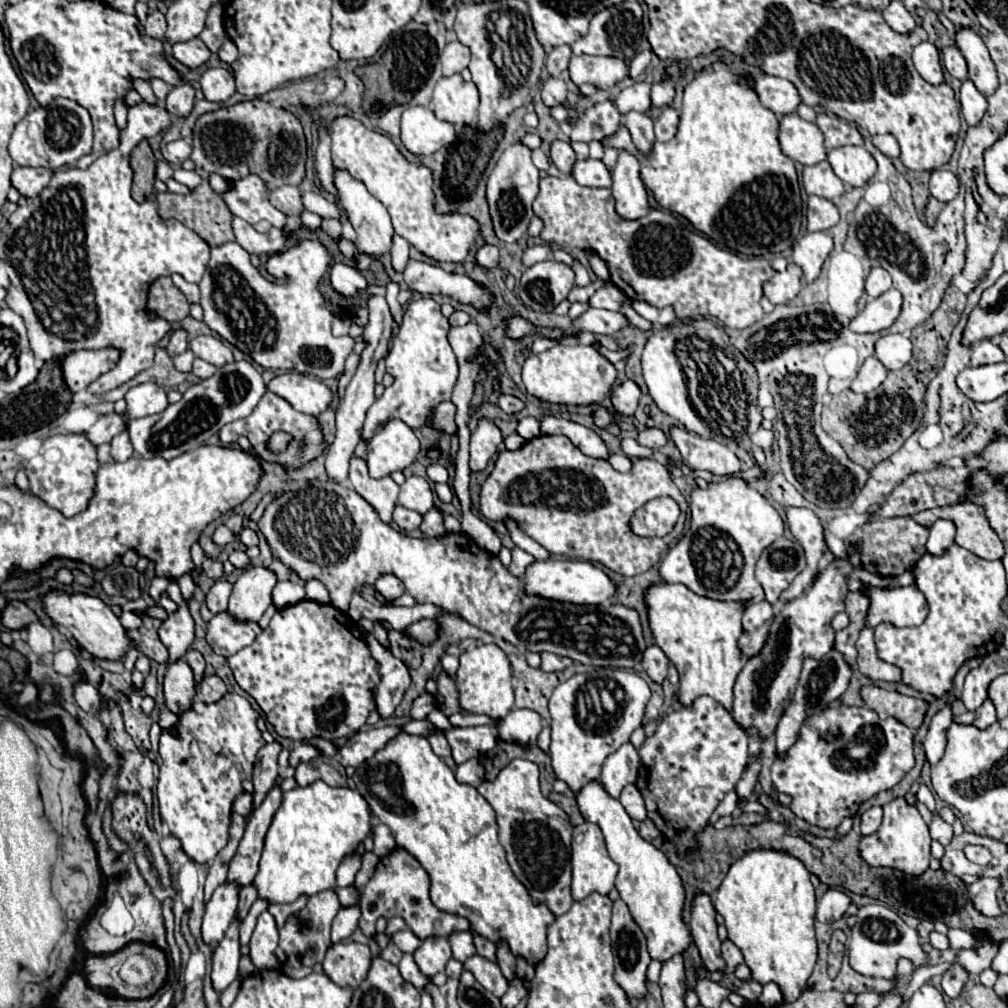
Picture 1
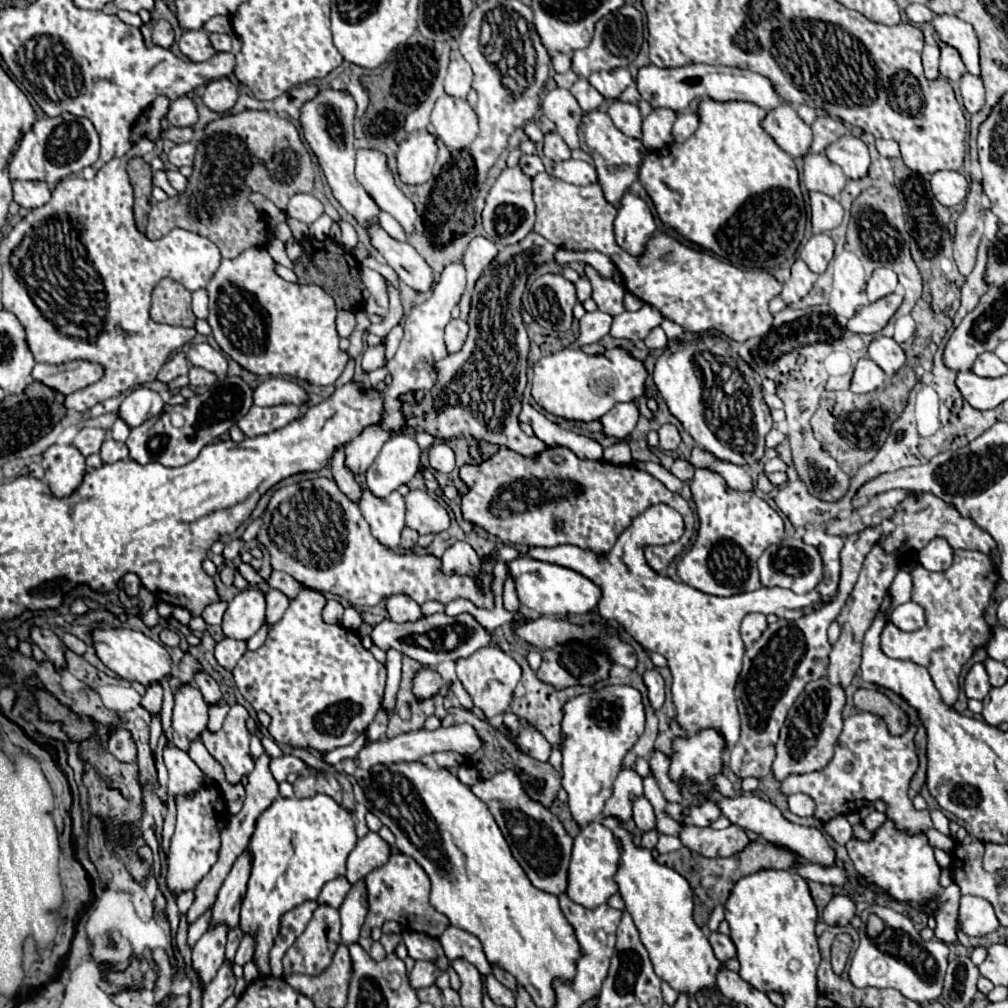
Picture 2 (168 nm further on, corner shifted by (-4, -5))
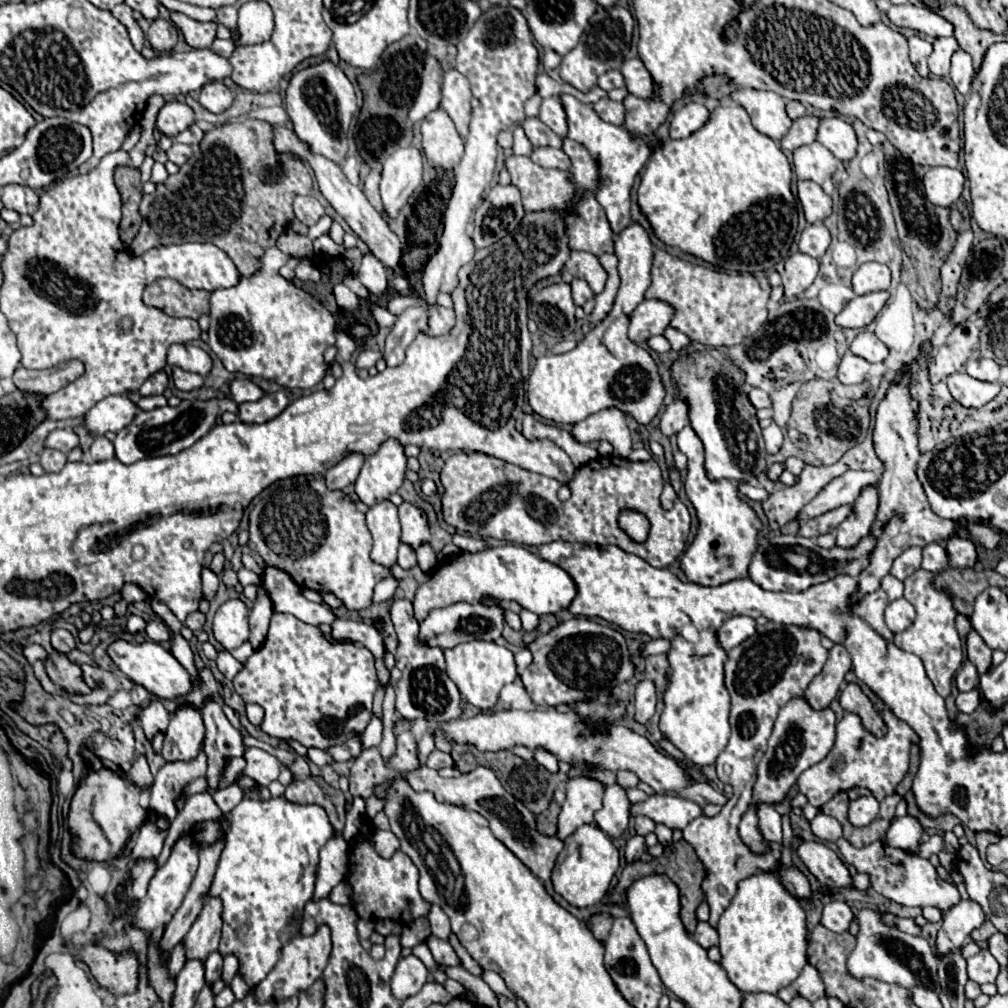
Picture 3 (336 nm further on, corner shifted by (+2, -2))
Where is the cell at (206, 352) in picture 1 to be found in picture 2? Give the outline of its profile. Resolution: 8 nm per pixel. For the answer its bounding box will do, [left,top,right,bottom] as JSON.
[188,343,228,375]

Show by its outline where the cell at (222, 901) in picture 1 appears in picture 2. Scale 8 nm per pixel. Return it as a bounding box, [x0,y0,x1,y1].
[192,923,228,985]

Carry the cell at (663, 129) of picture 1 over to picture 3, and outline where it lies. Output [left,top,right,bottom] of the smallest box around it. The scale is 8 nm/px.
[670,102,710,138]

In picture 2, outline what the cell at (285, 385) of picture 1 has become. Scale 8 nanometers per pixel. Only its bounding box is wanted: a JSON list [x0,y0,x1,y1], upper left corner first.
[254,377,308,407]

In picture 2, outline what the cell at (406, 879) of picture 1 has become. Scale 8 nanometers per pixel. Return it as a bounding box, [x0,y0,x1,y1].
[362,851,450,937]

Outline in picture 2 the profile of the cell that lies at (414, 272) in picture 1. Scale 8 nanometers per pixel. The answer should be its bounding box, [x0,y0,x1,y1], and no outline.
[368,227,434,293]

